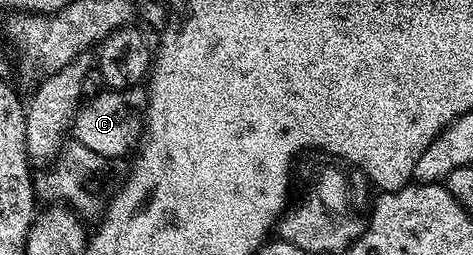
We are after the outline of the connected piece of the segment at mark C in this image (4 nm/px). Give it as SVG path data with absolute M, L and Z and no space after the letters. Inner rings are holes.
M142 87L126 92L103 91L79 104L72 122L73 140L109 159L133 154L144 133L144 117L139 110L146 104L146 94L147 90ZM134 109L138 109L138 113Z

